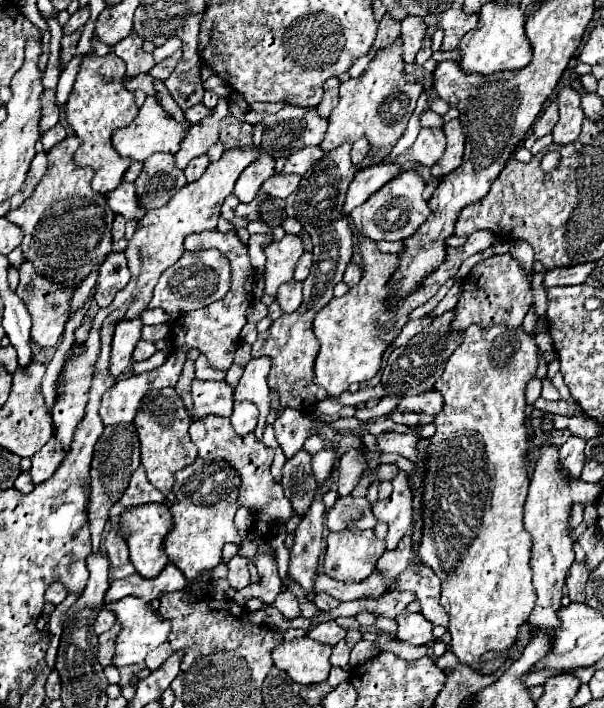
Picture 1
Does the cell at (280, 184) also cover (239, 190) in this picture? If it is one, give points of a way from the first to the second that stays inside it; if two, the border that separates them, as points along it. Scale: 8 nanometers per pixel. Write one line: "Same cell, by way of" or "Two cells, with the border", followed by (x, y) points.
Two cells, with the border (260, 193), (259, 190), (261, 189), (261, 186), (264, 184), (264, 182), (268, 180), (270, 177), (277, 175)

